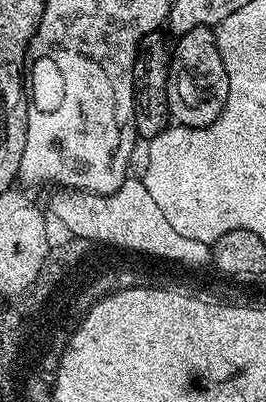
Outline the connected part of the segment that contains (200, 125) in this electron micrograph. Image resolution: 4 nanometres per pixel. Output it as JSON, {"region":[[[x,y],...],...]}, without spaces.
{"region":[[[209,26],[194,27],[179,34],[177,45],[172,49],[172,66],[168,68],[168,111],[171,120],[185,129],[204,129],[218,119],[228,98],[228,72],[218,55],[215,32]]]}

